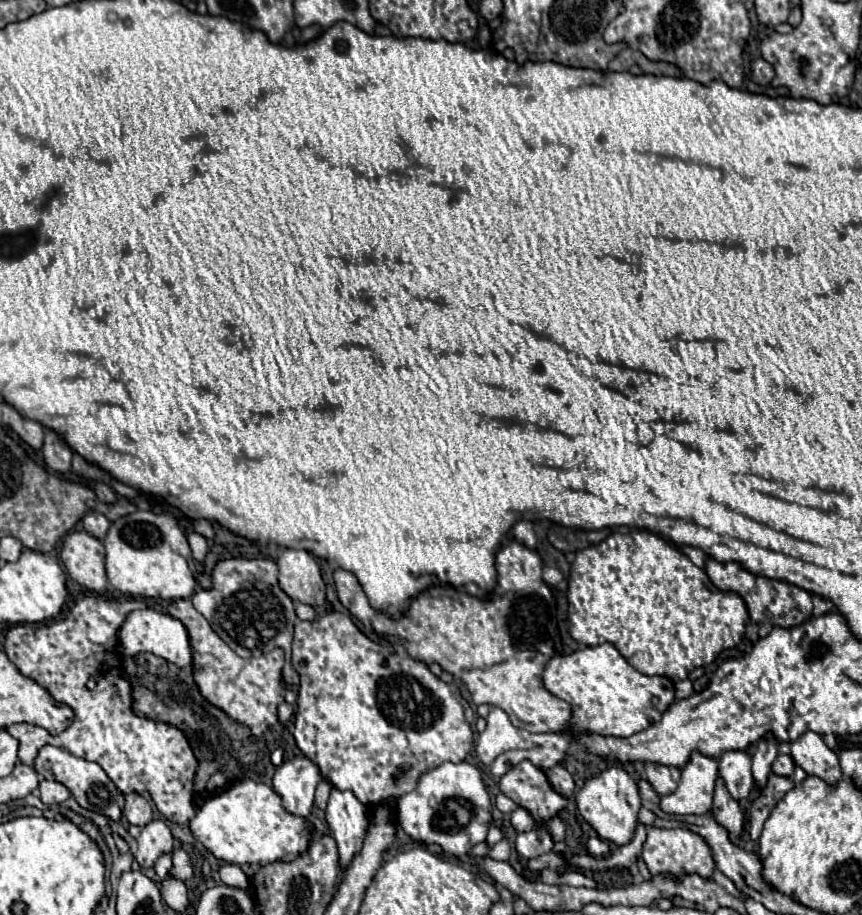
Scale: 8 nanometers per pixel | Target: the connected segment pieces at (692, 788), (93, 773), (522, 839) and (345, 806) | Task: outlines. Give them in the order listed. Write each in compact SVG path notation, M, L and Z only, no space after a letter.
M694 752L682 768L676 792L662 796L660 806L668 814L706 814L712 806L712 794L718 778L718 760Z
M44 746L36 760L34 760L34 770L46 778L46 780L56 780L60 784L64 784L74 800L86 808L86 810L92 810L92 812L98 812L98 814L104 814L112 820L120 820L122 812L120 812L120 806L118 806L118 796L120 796L120 790L114 786L114 782L106 776L106 772L96 764L96 762L88 762L84 758L76 758L72 756L70 752L62 750L62 748L56 748L56 746Z
M544 828L518 834L518 838L516 838L516 852L518 852L522 862L550 852L552 846L554 846L554 842L552 842L550 834Z
M332 788L326 806L326 822L338 844L340 864L346 868L362 848L368 828L366 808L350 790Z

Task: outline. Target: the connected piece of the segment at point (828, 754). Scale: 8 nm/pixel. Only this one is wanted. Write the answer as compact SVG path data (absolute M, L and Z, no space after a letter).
M806 732L792 746L792 758L806 774L822 778L826 784L836 784L842 778L838 756L824 744L816 732Z

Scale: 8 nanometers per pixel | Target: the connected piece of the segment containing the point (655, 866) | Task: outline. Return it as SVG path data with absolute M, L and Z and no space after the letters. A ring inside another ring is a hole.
M648 828L648 838L644 842L642 850L642 860L646 862L650 874L660 874L660 872L670 872L670 874L680 874L680 872L696 872L704 878L712 876L714 870L714 860L710 854L710 848L698 834L684 830L684 828Z

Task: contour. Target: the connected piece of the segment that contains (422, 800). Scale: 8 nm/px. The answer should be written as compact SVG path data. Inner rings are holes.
M444 762L418 780L418 792L414 790L398 798L394 816L412 840L436 844L446 854L460 858L468 854L474 844L486 840L486 832L492 822L490 808L492 804L478 768L468 762Z

